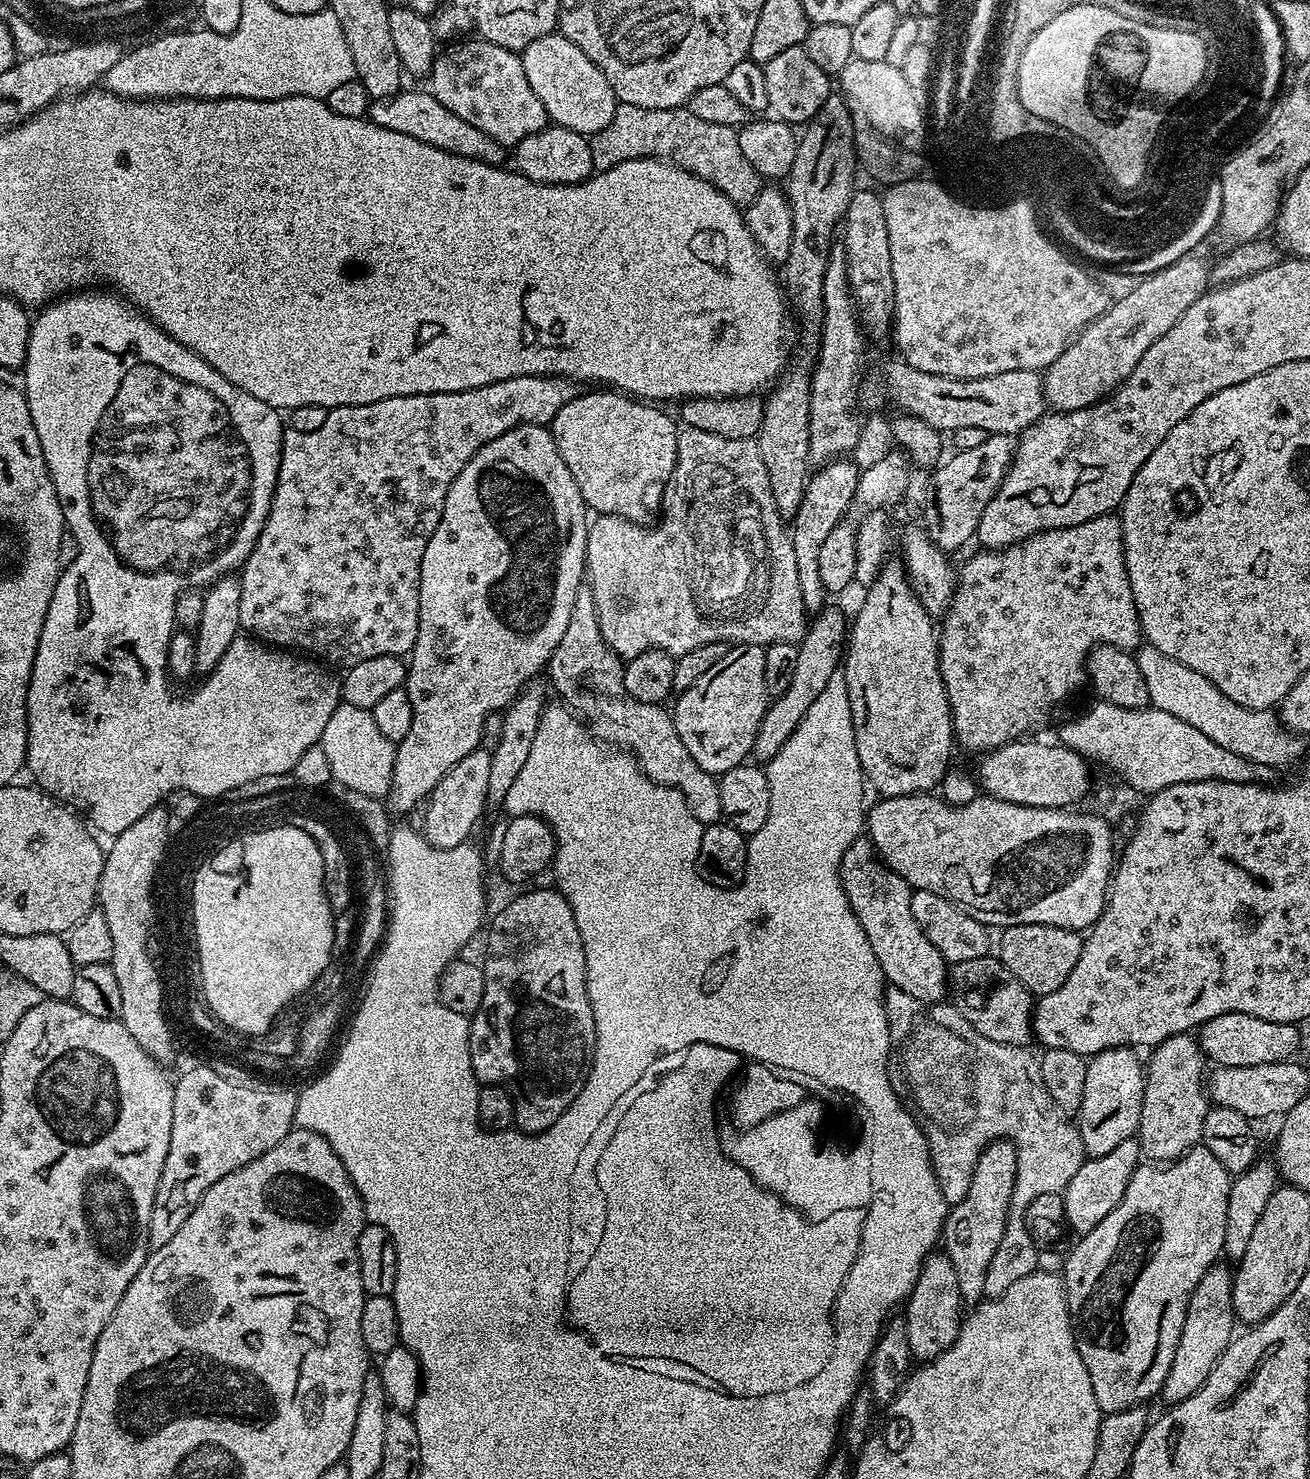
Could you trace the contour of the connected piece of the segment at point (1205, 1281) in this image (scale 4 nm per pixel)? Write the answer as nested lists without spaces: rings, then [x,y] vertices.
[[[1217,1262],[1202,1274],[1202,1282],[1190,1294],[1190,1302],[1186,1306],[1186,1322],[1182,1322],[1182,1338],[1178,1338],[1178,1350],[1174,1352],[1174,1363],[1170,1366],[1170,1374],[1166,1374],[1162,1400],[1171,1406],[1190,1398],[1210,1378],[1210,1370],[1222,1358],[1222,1354],[1232,1343],[1238,1328],[1236,1311],[1232,1305],[1233,1269],[1227,1263]]]

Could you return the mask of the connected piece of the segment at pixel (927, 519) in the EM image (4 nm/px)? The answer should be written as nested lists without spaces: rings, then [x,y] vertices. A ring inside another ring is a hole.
[[[988,434],[980,438],[973,448],[964,448],[949,460],[947,457],[929,475],[933,476],[928,480],[928,493],[924,496],[922,524],[943,552],[955,553],[955,548],[962,547],[968,539],[971,541],[975,537],[982,510],[990,506],[990,498],[994,498],[1002,486],[1015,451],[1016,440],[1013,437]]]

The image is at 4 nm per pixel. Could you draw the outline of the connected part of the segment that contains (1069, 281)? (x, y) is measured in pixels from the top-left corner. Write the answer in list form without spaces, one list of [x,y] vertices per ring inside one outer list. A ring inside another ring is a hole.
[[[913,178],[891,185],[883,193],[886,210],[886,231],[890,234],[890,266],[894,270],[894,302],[896,319],[894,321],[894,340],[901,352],[903,363],[914,366],[914,370],[926,370],[926,374],[942,374],[946,378],[986,378],[990,374],[1006,374],[1006,370],[1047,370],[1062,354],[1062,350],[1071,344],[1083,328],[1107,312],[1110,299],[1104,288],[1084,268],[1079,268],[1072,260],[1067,260],[1050,241],[1044,237],[1040,224],[1036,221],[1036,212],[1027,199],[1016,199],[1003,206],[976,206],[971,208],[960,200],[955,200],[946,189],[932,180]]]

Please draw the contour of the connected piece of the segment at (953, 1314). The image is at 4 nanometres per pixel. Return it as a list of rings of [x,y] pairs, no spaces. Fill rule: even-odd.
[[[943,1254],[926,1257],[912,1293],[902,1308],[906,1322],[906,1342],[910,1342],[913,1361],[927,1362],[938,1358],[938,1354],[945,1352],[954,1343],[962,1319],[960,1307],[962,1301],[958,1290],[958,1276],[954,1274],[954,1266],[950,1266],[950,1258]]]

